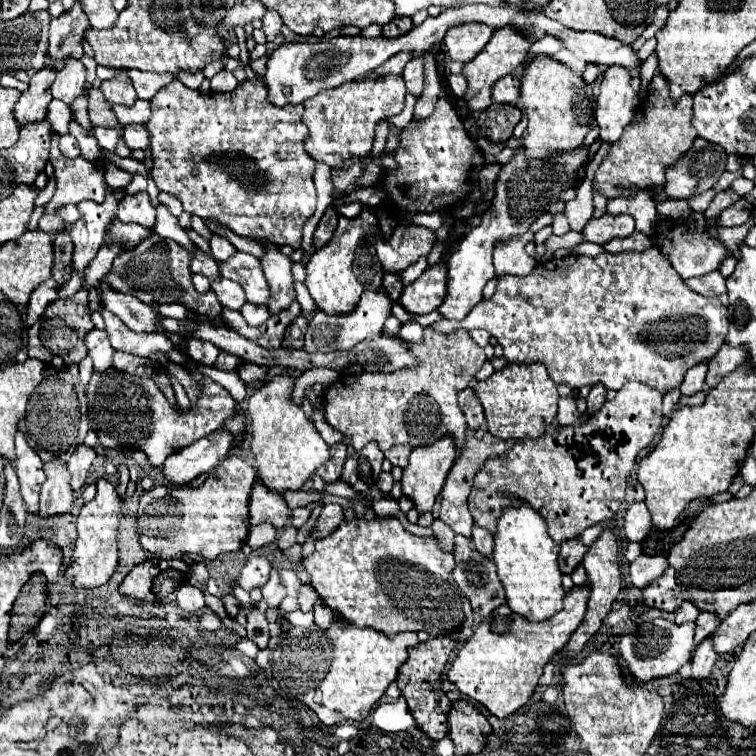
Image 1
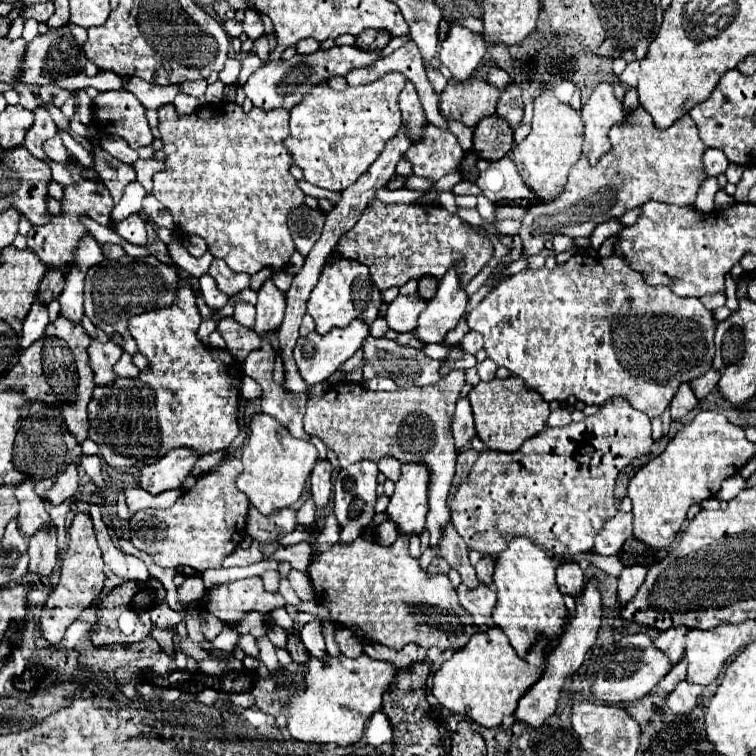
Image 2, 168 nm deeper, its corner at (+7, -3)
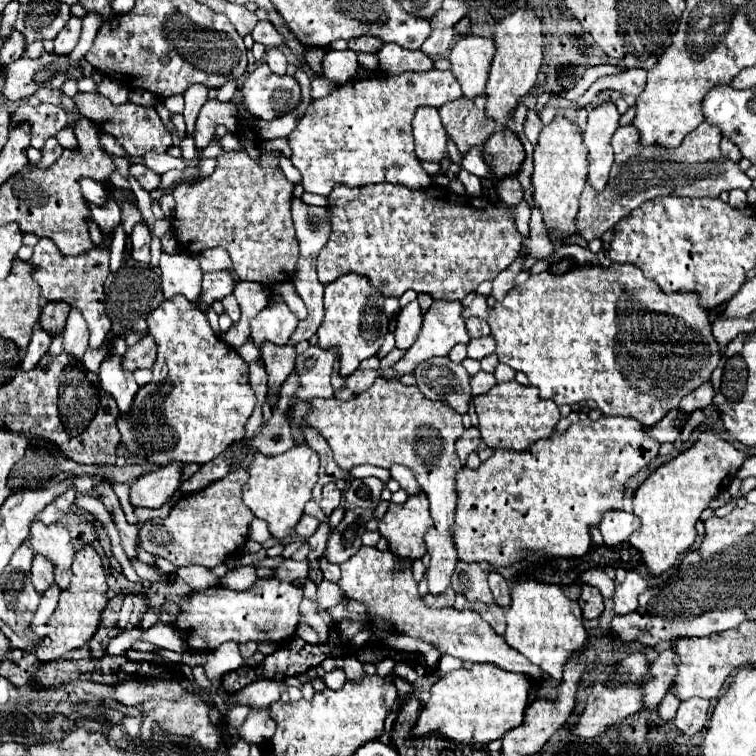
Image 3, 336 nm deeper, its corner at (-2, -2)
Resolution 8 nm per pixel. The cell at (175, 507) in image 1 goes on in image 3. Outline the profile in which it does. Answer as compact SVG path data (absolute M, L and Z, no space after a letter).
M233 466L223 480L217 480L189 496L181 496L167 518L147 520L139 530L143 550L169 560L175 566L201 564L215 568L217 564L223 564L229 554L243 548L253 520L253 512L249 512L249 508L241 502L241 488L247 482L247 476L249 474L243 466Z

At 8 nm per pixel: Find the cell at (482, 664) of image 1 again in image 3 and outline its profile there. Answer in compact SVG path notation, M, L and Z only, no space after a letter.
M473 664L471 668L453 670L431 686L429 700L423 702L411 736L421 738L433 732L455 744L467 744L471 748L485 746L523 722L529 688L531 684L525 676L503 672L493 664Z

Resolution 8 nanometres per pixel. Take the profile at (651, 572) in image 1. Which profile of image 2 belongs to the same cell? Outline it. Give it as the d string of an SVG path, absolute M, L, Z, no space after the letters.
M632 565L624 567L624 571L618 577L618 599L622 605L626 605L638 591L638 587L644 583L646 577L646 567L644 565Z

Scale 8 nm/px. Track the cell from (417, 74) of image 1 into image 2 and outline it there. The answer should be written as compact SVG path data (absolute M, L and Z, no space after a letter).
M406 81L398 103L400 103L400 111L402 111L402 121L408 125L408 135L412 137L412 141L418 141L422 137L422 131L428 125L428 121L426 121L426 115L422 111L422 105L418 101L418 93L416 93L412 81Z

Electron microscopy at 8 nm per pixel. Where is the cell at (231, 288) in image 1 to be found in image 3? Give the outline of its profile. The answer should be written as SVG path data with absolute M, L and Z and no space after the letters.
M227 296L227 298L223 298L223 306L225 306L225 312L229 314L229 318L231 318L233 322L237 322L239 316L241 316L241 312L239 312L239 304L237 304L235 296Z

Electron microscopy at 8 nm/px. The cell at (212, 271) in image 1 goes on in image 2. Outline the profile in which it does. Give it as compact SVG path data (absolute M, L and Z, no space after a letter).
M182 279L178 299L168 309L152 309L140 315L130 317L128 331L136 341L138 349L148 357L150 369L140 373L140 379L146 387L94 387L92 399L88 403L88 437L100 447L100 457L116 469L144 467L152 461L164 457L164 453L176 447L192 447L198 455L214 453L226 449L234 437L240 433L236 421L236 409L240 399L240 383L242 371L240 363L234 361L230 351L216 349L212 345L202 345L196 339L196 331L202 323L202 317L196 309L194 291L190 279Z

